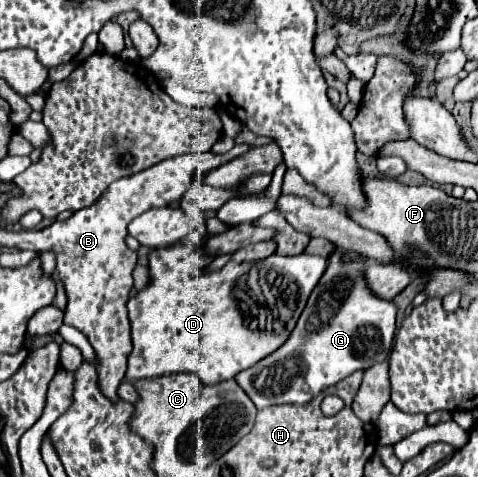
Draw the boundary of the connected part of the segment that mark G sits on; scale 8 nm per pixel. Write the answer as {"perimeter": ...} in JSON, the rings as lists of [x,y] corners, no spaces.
{"perimeter":[[[336,249],[316,289],[310,293],[292,337],[276,353],[236,375],[238,385],[256,409],[284,403],[304,405],[324,387],[336,385],[354,371],[388,359],[396,333],[396,305],[370,291],[364,269],[364,261],[344,261],[340,249]]]}

